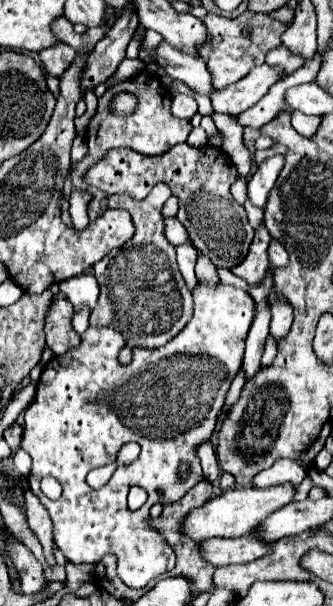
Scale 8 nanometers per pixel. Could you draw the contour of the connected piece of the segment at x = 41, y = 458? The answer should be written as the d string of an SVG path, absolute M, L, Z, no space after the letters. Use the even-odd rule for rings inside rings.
M196 284L192 288L194 298L194 314L190 322L162 348L134 348L132 362L128 366L118 364L118 352L126 346L126 340L120 332L110 326L90 326L76 348L70 348L64 356L52 358L37 384L34 404L26 408L24 414L24 438L22 448L32 456L32 472L28 476L30 490L42 506L48 510L52 520L54 542L60 546L62 554L74 564L96 564L102 556L114 554L118 558L118 576L130 588L144 588L150 580L170 572L174 568L174 552L162 544L162 535L147 524L152 504L170 504L180 500L190 488L194 488L200 480L204 480L200 458L196 456L196 448L210 440L216 418L224 406L224 398L228 388L242 366L244 356L244 340L250 328L250 320L254 318L254 300L246 290L236 286L218 284L204 286ZM136 442L140 444L140 456L126 466L118 466L110 478L110 482L98 490L86 484L86 474L92 468L106 466L118 458L118 452L124 444ZM190 462L192 472L188 480L178 480L178 464ZM42 476L54 476L62 484L62 496L58 500L50 500L40 490ZM130 486L142 486L148 492L148 502L132 512L126 504L126 496ZM158 488L164 492L158 494Z

